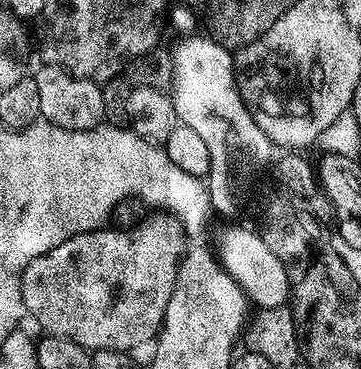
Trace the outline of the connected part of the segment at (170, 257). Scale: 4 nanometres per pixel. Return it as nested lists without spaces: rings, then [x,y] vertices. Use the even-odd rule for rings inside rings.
[[[164,212],[150,213],[134,230],[102,228],[71,236],[71,240],[63,240],[63,244],[27,264],[21,281],[25,313],[45,329],[46,335],[69,338],[90,352],[133,352],[136,346],[152,343],[161,333],[167,304],[171,304],[171,292],[175,292],[177,267],[186,249],[183,224],[179,224],[174,214]]]

